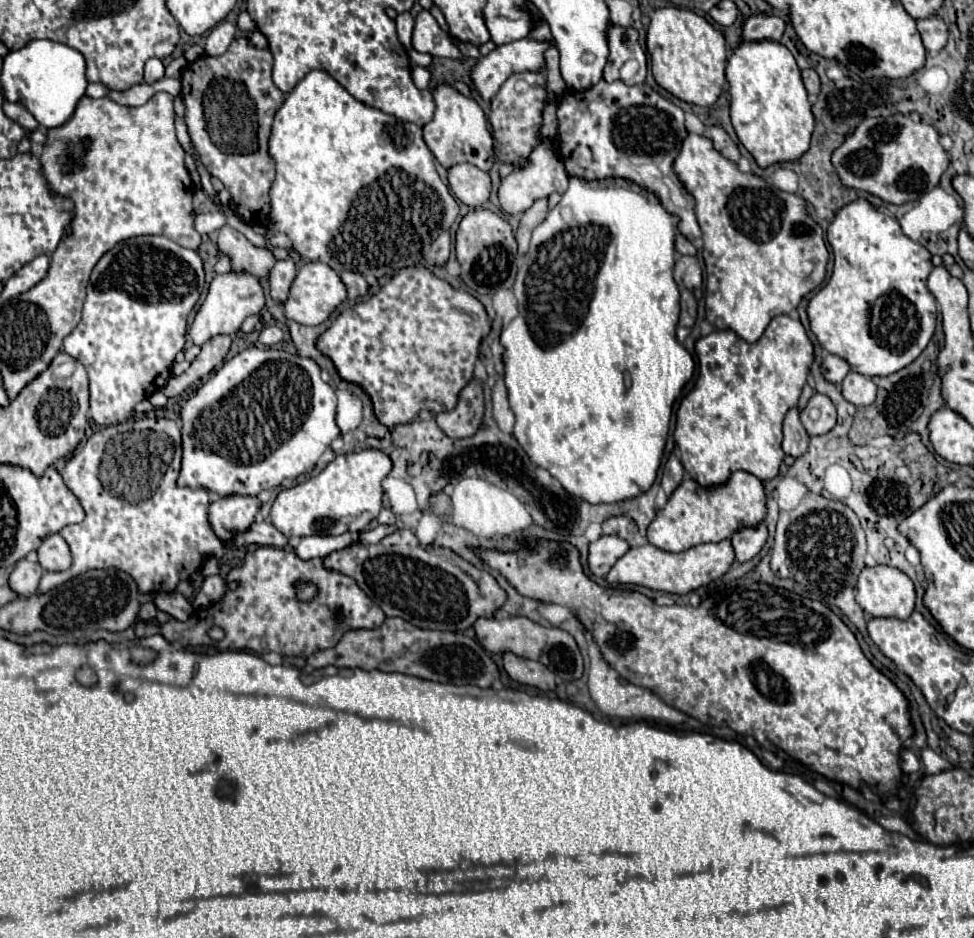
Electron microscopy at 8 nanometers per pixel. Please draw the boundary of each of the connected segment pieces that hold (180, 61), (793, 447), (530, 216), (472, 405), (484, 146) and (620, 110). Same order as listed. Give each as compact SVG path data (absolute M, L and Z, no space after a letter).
M183 55L175 58L166 68L165 76L180 78L183 70L187 67L187 61Z
M791 408L783 422L783 452L791 458L799 458L807 452L807 444L809 444L809 434L805 432L799 420L799 410Z
M537 200L529 210L523 212L523 218L519 222L519 228L517 228L517 244L519 244L519 256L523 256L527 250L529 250L529 238L531 238L531 232L537 224L541 224L545 220L545 214L547 214L547 200Z
M473 378L459 394L459 402L449 412L437 412L437 426L449 438L469 438L477 432L483 418L483 386L479 378Z
M437 84L433 88L433 100L435 100L435 114L431 122L423 126L423 140L437 158L437 162L447 170L457 162L469 162L481 168L483 172L489 172L495 162L495 152L493 152L493 136L489 132L483 108L473 98L463 96L449 84Z
M603 78L581 92L565 92L557 104L557 152L563 158L569 176L597 178L629 178L647 190L653 190L663 206L681 218L679 232L695 240L701 236L695 218L695 200L683 188L673 172L673 162L687 136L683 110L665 100L647 84L627 86L621 80L605 82Z

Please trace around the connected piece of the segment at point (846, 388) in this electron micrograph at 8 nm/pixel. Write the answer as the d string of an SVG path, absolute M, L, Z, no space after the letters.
M849 372L841 382L841 392L843 392L843 398L855 406L869 406L875 402L877 386L869 376Z

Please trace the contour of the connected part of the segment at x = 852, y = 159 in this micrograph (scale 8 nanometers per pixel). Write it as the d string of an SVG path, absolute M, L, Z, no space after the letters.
M903 114L887 118L863 118L861 124L833 150L831 162L843 186L869 192L889 204L915 202L921 194L939 184L941 174L949 166L949 154L939 144L933 126L913 122Z

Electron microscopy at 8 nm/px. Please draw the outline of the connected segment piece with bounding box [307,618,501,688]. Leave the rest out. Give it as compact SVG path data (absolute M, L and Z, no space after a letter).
M385 618L375 630L349 630L343 634L339 644L329 650L319 650L307 658L311 668L339 666L339 668L361 668L361 670L383 670L401 672L425 680L447 682L447 684L477 684L489 688L501 678L497 664L485 652L485 648L465 634L421 630L403 618Z

